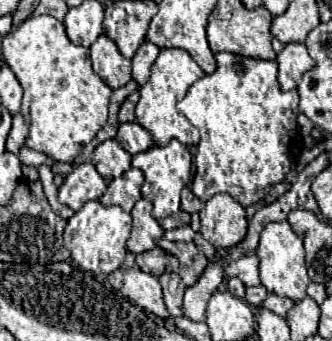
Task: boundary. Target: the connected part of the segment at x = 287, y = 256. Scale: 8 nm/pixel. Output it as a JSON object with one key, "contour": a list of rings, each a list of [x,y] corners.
{"contour":[[[289,222],[267,224],[267,228],[261,234],[255,254],[259,258],[259,278],[261,278],[261,284],[267,288],[267,292],[289,298],[293,302],[301,302],[303,298],[307,298],[305,290],[311,280],[309,280],[307,268],[305,268],[303,242],[299,240],[299,236],[295,236]]]}

